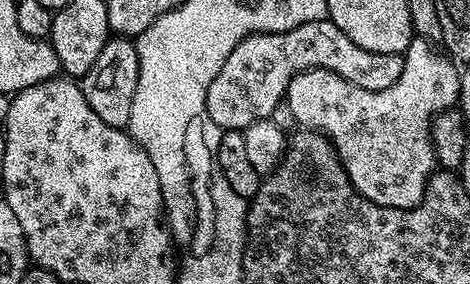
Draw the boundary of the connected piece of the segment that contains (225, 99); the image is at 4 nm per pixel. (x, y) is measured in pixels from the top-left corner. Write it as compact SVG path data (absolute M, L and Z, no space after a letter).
M328 18L309 21L281 33L250 35L229 53L225 65L221 65L221 73L213 77L213 85L207 90L209 117L216 128L223 131L242 131L253 125L253 121L270 119L286 100L291 78L313 69L329 69L337 73L337 77L345 77L345 81L366 91L389 89L389 85L397 85L403 61L403 55L369 53L369 49L353 45Z

